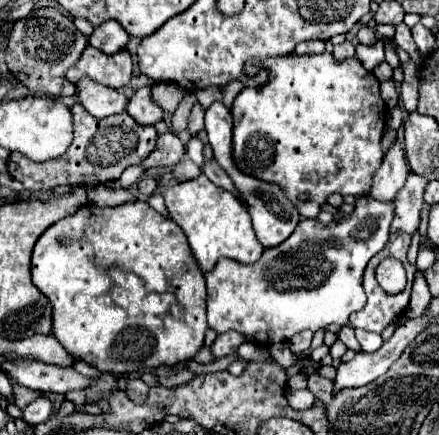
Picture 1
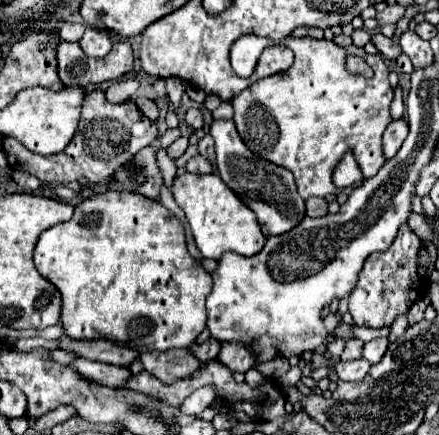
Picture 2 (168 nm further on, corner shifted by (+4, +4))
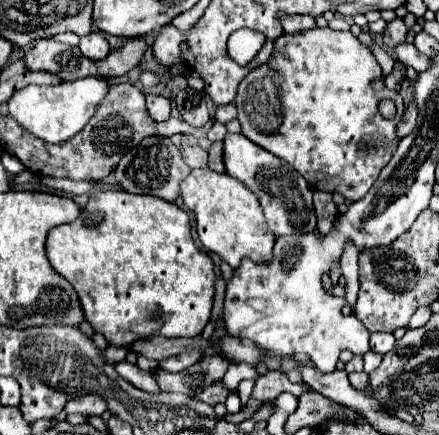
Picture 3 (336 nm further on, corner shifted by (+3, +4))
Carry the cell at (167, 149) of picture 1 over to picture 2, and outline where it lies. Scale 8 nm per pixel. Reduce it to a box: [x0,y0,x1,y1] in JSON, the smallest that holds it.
[166,136,188,158]

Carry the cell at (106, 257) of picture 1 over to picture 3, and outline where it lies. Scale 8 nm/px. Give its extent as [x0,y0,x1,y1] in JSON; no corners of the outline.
[47,190,215,338]

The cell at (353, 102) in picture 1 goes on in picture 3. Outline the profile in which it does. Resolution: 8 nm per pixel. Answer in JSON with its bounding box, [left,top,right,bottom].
[235,28,405,202]

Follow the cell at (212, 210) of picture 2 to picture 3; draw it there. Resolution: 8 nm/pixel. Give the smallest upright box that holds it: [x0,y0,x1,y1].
[181,168,275,268]

